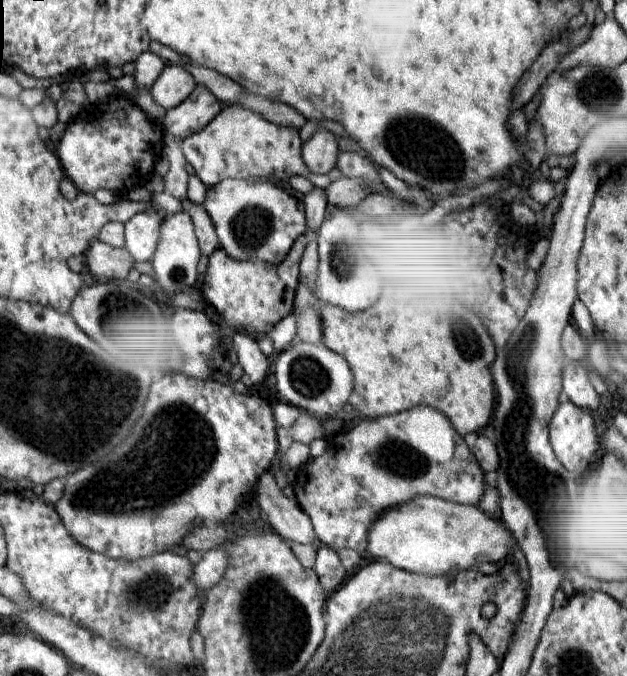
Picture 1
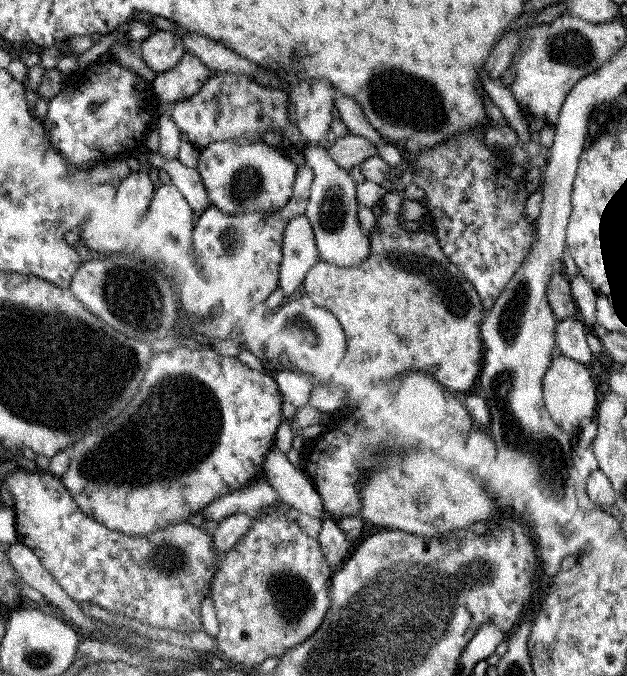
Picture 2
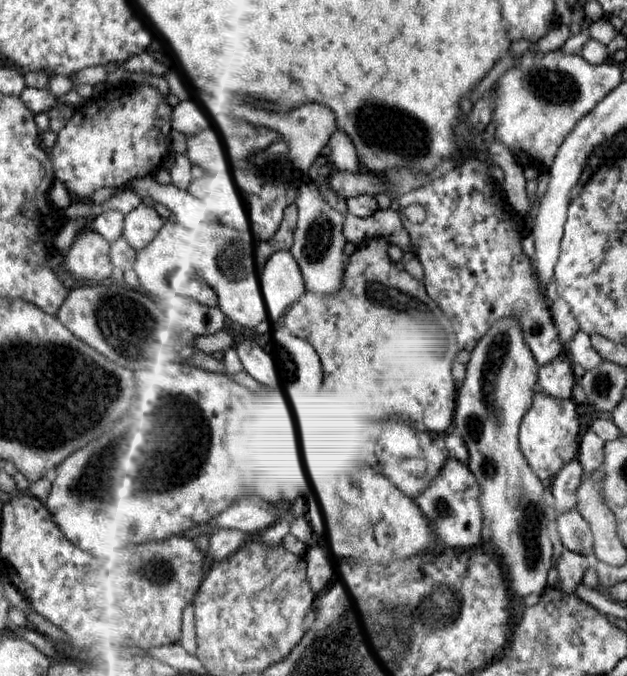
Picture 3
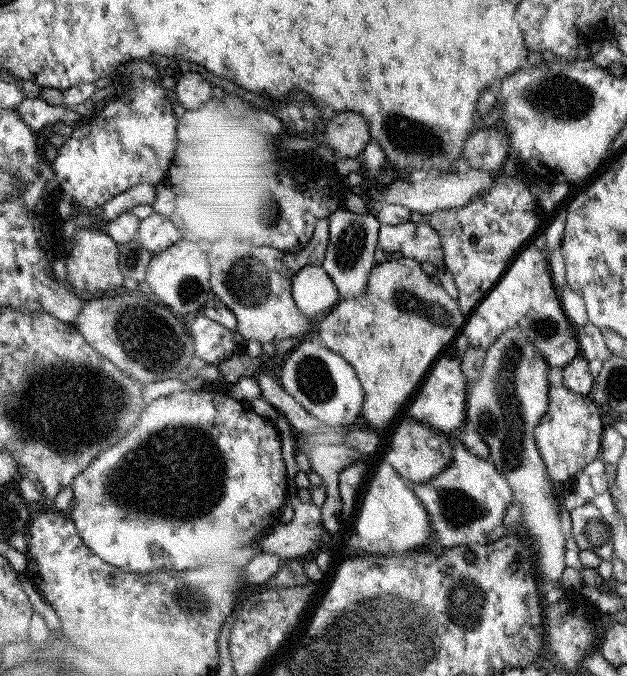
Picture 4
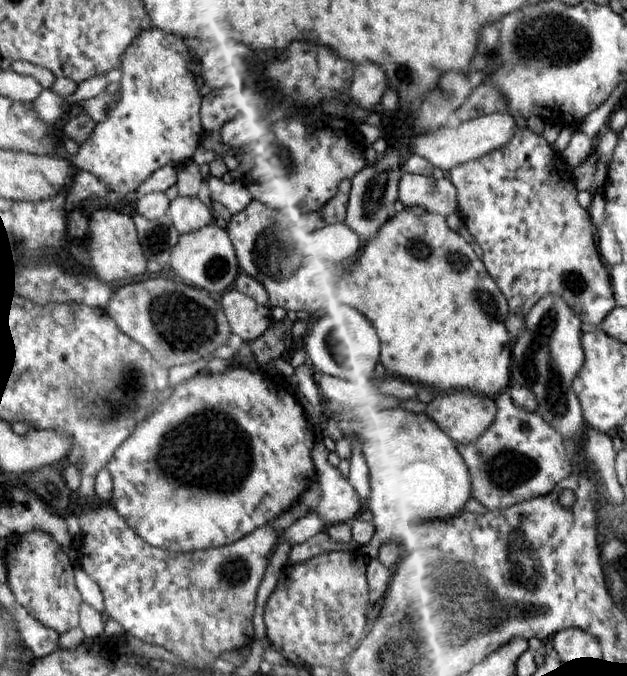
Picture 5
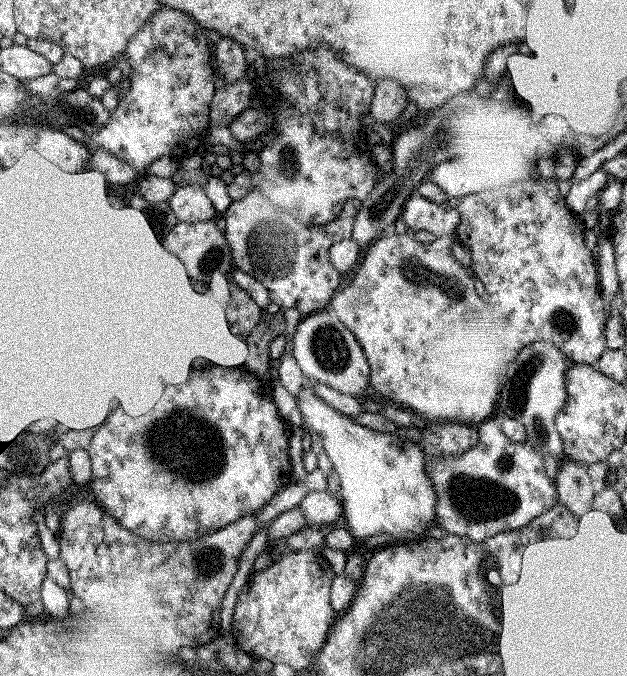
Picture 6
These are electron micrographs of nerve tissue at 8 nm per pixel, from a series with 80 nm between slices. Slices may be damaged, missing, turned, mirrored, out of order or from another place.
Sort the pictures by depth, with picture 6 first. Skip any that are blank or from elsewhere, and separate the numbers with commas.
6, 5, 4, 3, 2, 1

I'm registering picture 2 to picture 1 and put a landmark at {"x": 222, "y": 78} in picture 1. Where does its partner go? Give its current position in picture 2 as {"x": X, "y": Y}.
{"x": 209, "y": 42}

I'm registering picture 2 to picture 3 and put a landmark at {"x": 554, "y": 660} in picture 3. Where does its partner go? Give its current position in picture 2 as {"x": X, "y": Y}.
{"x": 592, "y": 624}

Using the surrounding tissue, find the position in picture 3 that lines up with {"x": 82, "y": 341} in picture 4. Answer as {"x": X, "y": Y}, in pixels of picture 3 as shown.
{"x": 65, "y": 332}

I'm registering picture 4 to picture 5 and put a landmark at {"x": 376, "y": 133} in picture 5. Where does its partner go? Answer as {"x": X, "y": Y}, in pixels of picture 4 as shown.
{"x": 359, "y": 179}

